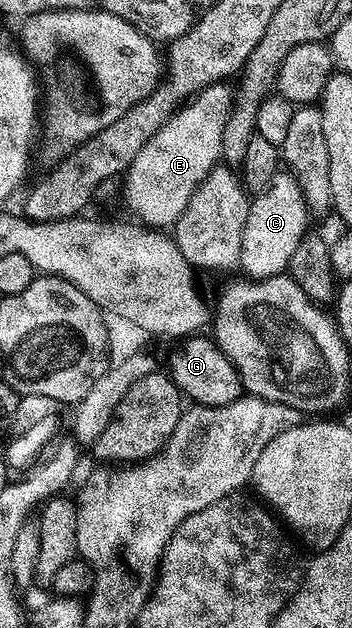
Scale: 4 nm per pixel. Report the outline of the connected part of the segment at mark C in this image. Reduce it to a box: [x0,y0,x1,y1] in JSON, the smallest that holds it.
[240,170,310,280]

